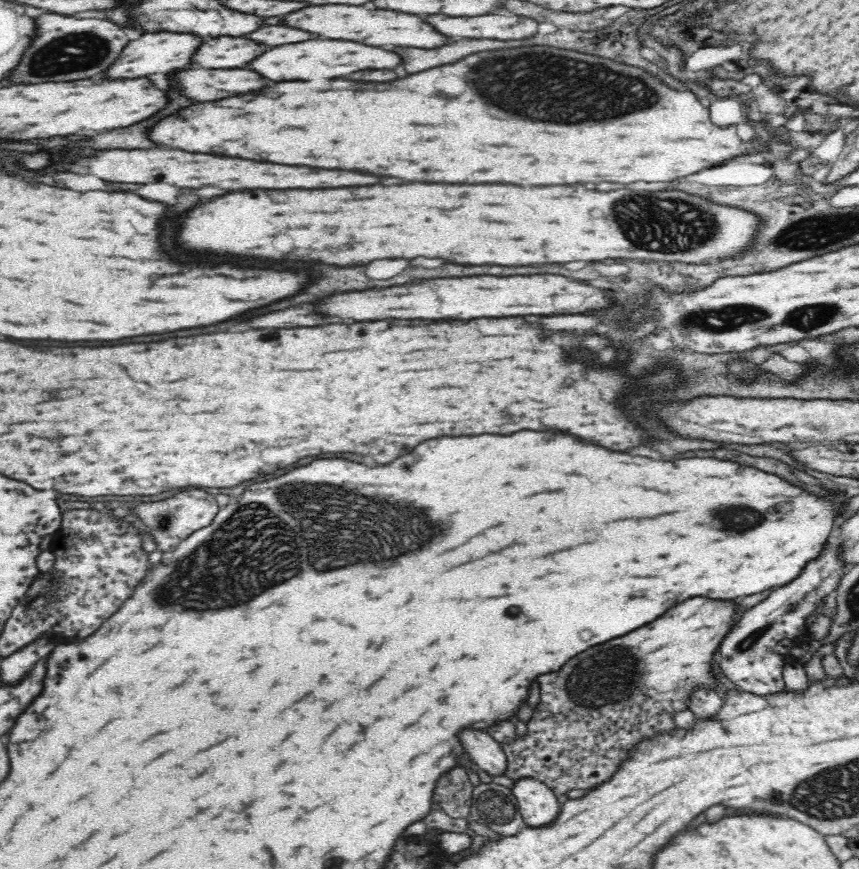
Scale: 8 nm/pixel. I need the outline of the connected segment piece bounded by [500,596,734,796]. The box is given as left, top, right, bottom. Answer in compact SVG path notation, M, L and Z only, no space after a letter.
M700 596L690 598L674 608L668 608L664 616L658 616L658 620L570 658L558 672L538 676L540 720L552 722L538 722L538 704L532 708L526 734L518 734L514 740L500 744L508 760L502 776L512 780L536 778L544 782L556 796L566 794L572 788L592 790L610 780L622 760L628 758L630 748L634 748L640 740L658 736L662 732L672 732L676 728L670 714L676 710L686 710L686 696L694 686L706 686L712 690L714 682L710 674L710 660L714 658L720 640L732 624L732 614L734 604L730 602Z

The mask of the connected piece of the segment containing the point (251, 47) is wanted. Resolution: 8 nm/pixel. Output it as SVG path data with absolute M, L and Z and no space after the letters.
M220 36L220 38L202 40L200 48L194 50L190 62L200 68L242 68L264 50L266 46L256 44L248 38Z

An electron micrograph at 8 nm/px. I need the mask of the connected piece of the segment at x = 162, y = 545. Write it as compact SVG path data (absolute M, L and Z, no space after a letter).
M188 490L180 492L174 498L168 498L164 502L150 502L150 504L138 504L138 518L142 520L140 526L146 534L154 534L158 542L158 550L164 550L166 554L172 554L188 536L192 536L196 530L206 528L214 522L216 514L220 512L216 500L212 494L206 494L202 490Z

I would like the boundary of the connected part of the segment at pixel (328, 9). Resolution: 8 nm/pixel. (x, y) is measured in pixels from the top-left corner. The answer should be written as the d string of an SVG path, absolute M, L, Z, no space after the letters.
M304 6L300 10L282 16L282 24L298 30L312 32L314 36L330 38L330 40L352 40L360 44L374 44L374 46L412 46L412 48L436 48L446 38L434 32L428 24L424 24L416 16L396 14L390 10L368 10L364 6Z

